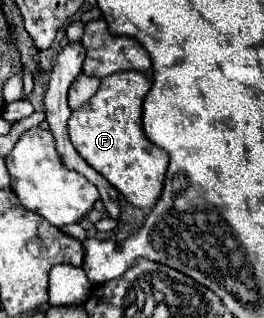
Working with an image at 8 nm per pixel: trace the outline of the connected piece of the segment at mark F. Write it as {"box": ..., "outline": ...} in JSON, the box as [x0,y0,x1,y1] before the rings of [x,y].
{"box":[69,71,169,209],"outline":[[[129,71],[129,73],[113,73],[113,77],[101,79],[101,87],[95,93],[95,97],[81,109],[71,113],[69,119],[69,137],[79,155],[95,169],[99,171],[123,197],[127,203],[133,207],[141,209],[151,209],[163,189],[165,181],[165,171],[169,165],[169,155],[159,149],[155,143],[151,143],[145,137],[143,123],[141,123],[141,113],[143,113],[143,97],[151,89],[151,81],[141,73],[141,71]]]}

